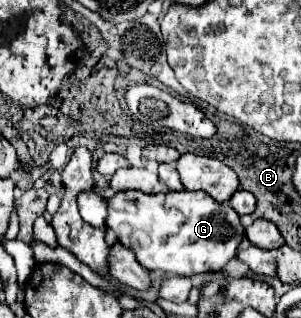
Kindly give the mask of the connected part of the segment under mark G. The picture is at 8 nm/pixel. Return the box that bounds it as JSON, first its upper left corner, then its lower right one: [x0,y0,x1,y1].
[107,192,245,276]

